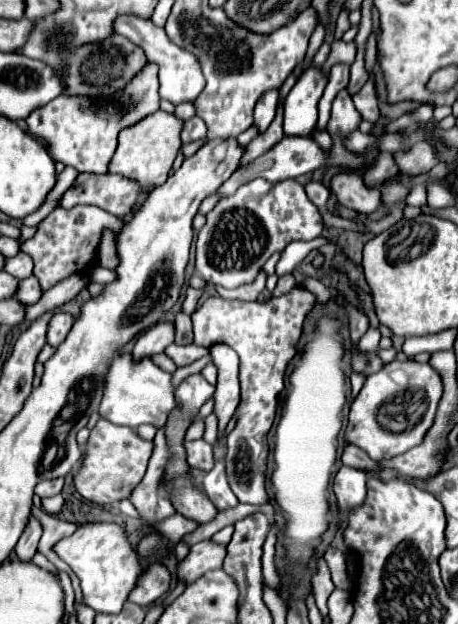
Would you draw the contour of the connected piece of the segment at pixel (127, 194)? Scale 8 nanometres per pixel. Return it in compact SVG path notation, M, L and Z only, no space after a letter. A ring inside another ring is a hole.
M79 174L75 184L61 196L59 208L73 208L77 204L93 204L115 216L125 216L135 206L139 194L149 192L149 190L151 188L145 190L139 184L133 184L133 180L125 180L123 176L117 176L117 174L101 174L101 176L99 174Z

